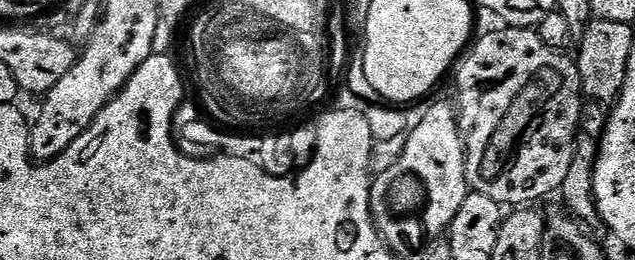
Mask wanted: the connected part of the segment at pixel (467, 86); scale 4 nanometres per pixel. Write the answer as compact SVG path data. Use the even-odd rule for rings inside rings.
M499 28L494 30L493 33L486 34L476 46L473 44L463 54L462 60L454 69L454 74L456 73L457 101L455 101L455 104L458 106L460 137L464 140L464 170L466 171L466 179L468 180L468 188L471 192L486 195L489 199L494 199L498 202L501 207L528 207L536 203L532 201L540 201L543 197L550 196L551 193L553 195L559 194L562 183L566 183L566 175L570 171L570 159L574 159L576 134L580 128L580 119L582 116L582 104L580 105L580 101L582 102L580 72L575 60L571 56L567 57L566 54L559 53L561 51L559 48L546 44L540 38L540 34L535 28Z

